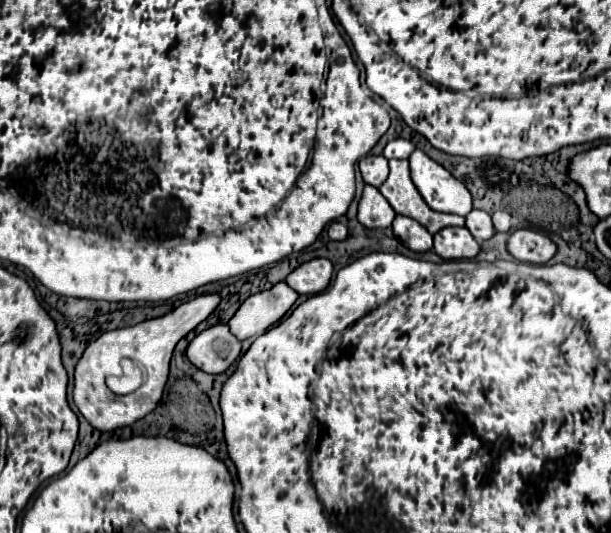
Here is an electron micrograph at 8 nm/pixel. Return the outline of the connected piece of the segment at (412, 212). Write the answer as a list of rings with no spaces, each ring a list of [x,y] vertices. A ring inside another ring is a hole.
[[[391,159],[389,169],[391,169],[389,177],[379,187],[379,191],[389,201],[389,205],[395,209],[395,213],[419,221],[431,235],[435,235],[437,231],[449,225],[455,225],[455,227],[465,225],[465,217],[461,215],[445,215],[445,213],[429,209],[429,205],[423,201],[423,197],[419,195],[417,187],[411,181],[409,161]]]

